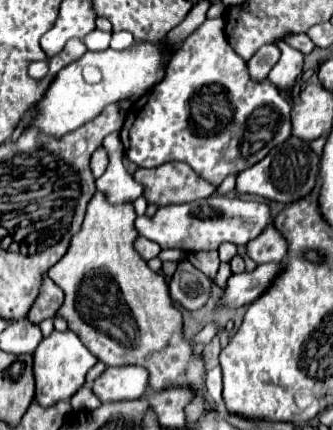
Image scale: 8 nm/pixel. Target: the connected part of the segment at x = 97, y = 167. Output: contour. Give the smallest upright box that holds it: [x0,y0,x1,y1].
[91,147,109,177]

